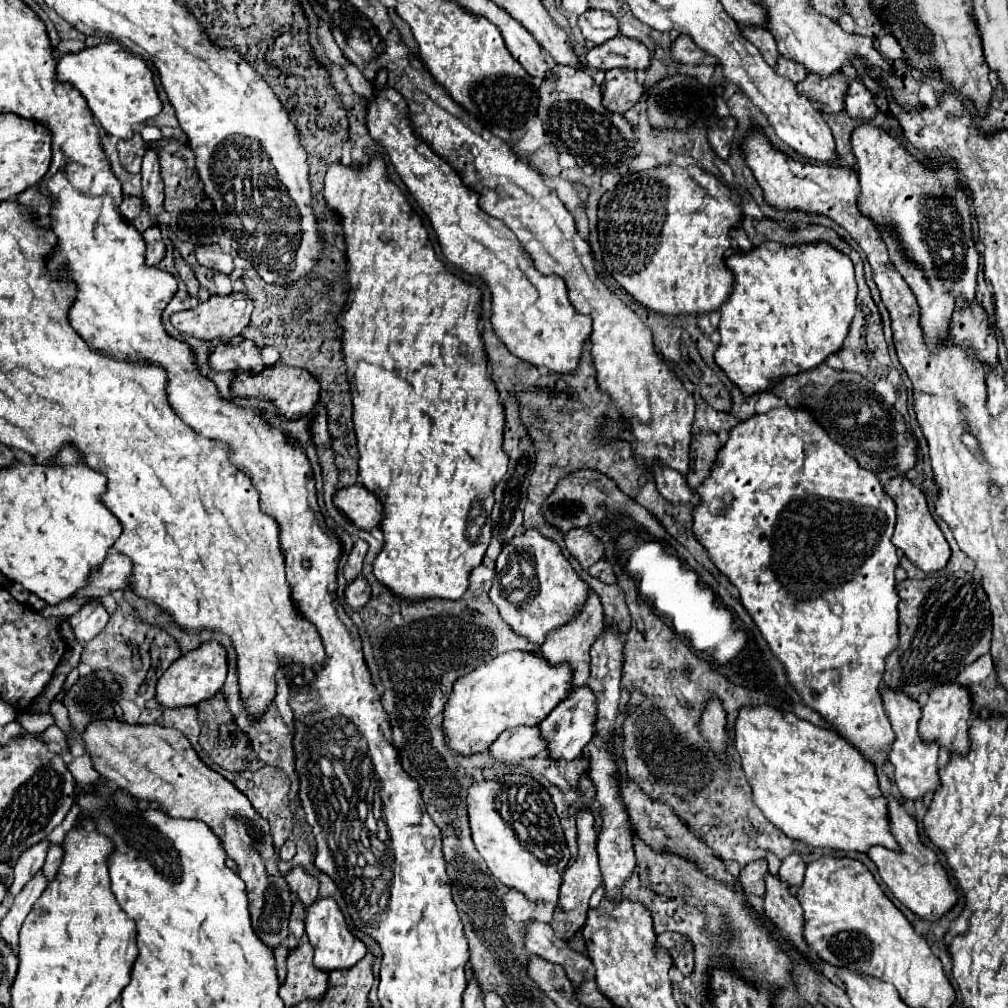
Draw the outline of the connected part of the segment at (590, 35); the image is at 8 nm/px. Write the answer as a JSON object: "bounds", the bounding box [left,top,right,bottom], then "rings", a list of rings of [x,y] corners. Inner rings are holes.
{"bounds":[578,9,620,45],"rings":[[[590,9],[588,13],[580,15],[578,25],[582,29],[584,39],[594,45],[602,45],[604,41],[608,41],[620,33],[616,17],[612,17],[608,11]]]}

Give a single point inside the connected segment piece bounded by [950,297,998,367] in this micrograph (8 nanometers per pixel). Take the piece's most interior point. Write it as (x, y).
(969, 328)

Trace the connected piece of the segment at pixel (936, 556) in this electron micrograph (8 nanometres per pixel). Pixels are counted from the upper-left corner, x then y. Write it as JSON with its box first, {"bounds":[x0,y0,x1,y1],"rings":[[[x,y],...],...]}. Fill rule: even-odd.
{"bounds":[884,475,950,573],"rings":[[[898,475],[894,479],[890,479],[884,485],[886,493],[892,497],[892,501],[896,503],[896,531],[892,537],[892,543],[904,551],[904,555],[922,571],[932,573],[932,571],[940,571],[946,567],[948,559],[950,559],[950,545],[944,539],[940,527],[936,525],[934,517],[928,511],[926,505],[926,497],[922,493],[920,487],[912,485],[910,479],[906,479],[904,475]]]}

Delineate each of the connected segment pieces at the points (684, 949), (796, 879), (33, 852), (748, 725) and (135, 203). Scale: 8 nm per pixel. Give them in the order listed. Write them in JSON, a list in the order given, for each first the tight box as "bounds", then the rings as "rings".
[{"bounds":[658,933,694,975],"rings":[[[662,933],[658,935],[658,947],[666,949],[674,961],[674,967],[682,975],[690,975],[694,971],[694,949],[692,943],[680,933]]]},{"bounds":[780,853,806,889],"rings":[[[794,853],[786,859],[782,859],[780,875],[782,875],[784,881],[788,881],[792,887],[798,889],[802,885],[802,879],[804,879],[804,869],[806,869],[806,865],[804,865],[802,857],[798,853]]]},{"bounds":[10,841,48,897],"rings":[[[40,841],[38,845],[32,845],[30,849],[26,849],[26,853],[22,853],[22,857],[18,857],[16,865],[14,865],[14,881],[10,885],[10,897],[16,897],[20,893],[20,889],[24,887],[24,883],[42,869],[44,859],[46,859],[46,851],[48,851],[48,841]]]},{"bounds":[736,705,900,853],"rings":[[[762,705],[740,709],[736,719],[736,751],[742,759],[746,779],[754,793],[754,803],[788,837],[794,837],[810,847],[830,847],[834,851],[868,853],[870,847],[882,845],[890,851],[900,851],[892,831],[888,801],[878,785],[876,767],[844,737],[834,731],[816,727],[794,713],[782,715],[778,709]]]},{"bounds":[120,195,142,223],"rings":[[[128,195],[128,197],[124,197],[124,201],[122,201],[122,205],[120,205],[120,213],[122,213],[122,217],[128,221],[128,223],[132,223],[138,215],[140,215],[140,211],[142,211],[142,199],[140,197],[132,197],[132,195]]]}]

